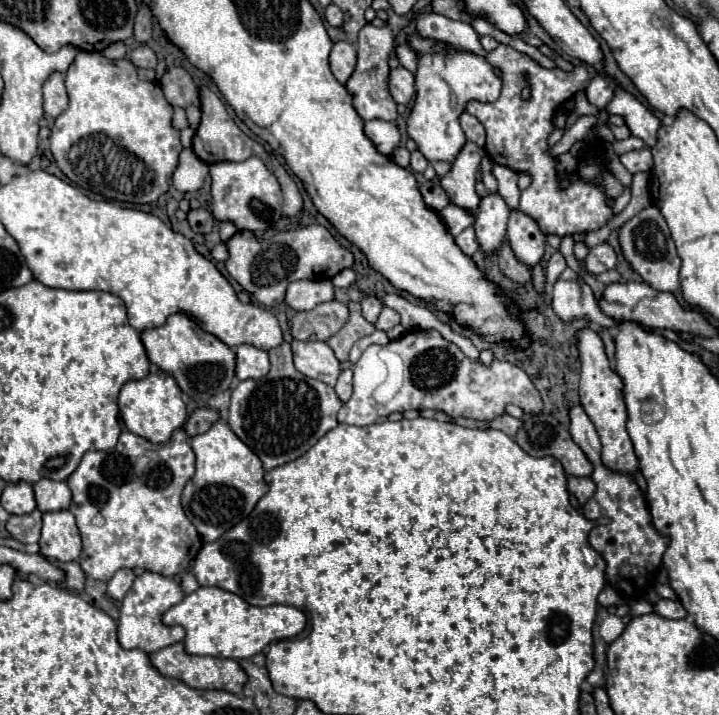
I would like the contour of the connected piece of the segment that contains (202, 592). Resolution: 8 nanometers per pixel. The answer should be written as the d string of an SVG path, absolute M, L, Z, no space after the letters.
M200 586L196 592L184 596L182 602L172 606L162 616L162 622L166 626L178 624L186 630L184 646L188 654L242 660L262 652L274 640L298 636L306 626L306 614L296 606L286 604L258 608L228 590L216 586Z

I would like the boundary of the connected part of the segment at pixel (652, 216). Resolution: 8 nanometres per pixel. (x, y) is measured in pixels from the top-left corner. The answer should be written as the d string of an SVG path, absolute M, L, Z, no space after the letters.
M648 206L640 210L636 216L632 216L628 222L620 228L620 246L626 256L626 260L632 264L632 268L656 290L662 292L676 292L680 288L680 264L682 260L676 254L674 240L670 236L670 230L666 226L664 216L656 206Z

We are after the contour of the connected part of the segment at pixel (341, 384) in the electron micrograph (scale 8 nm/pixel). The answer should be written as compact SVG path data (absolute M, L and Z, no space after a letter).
M344 368L340 378L338 378L338 384L336 384L336 394L342 402L348 402L350 396L352 396L352 370L350 368Z

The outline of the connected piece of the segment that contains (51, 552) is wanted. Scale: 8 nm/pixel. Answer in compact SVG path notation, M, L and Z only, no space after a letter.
M70 510L60 512L46 512L44 514L44 526L40 536L40 554L48 560L58 562L70 562L78 560L82 552L82 540L78 534L76 518Z

